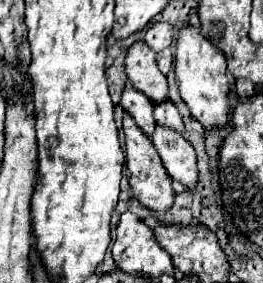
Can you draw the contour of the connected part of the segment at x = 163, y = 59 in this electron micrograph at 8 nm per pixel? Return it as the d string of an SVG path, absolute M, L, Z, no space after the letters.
M166 48L164 52L158 52L158 66L160 66L160 72L162 72L162 74L168 74L168 72L170 72L172 60L174 60L174 56L172 56L170 48Z

